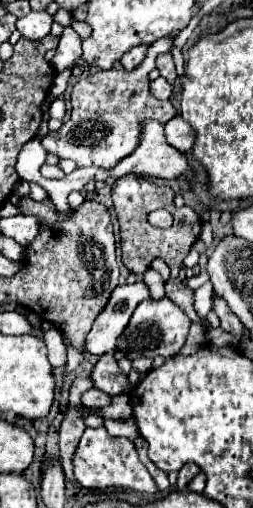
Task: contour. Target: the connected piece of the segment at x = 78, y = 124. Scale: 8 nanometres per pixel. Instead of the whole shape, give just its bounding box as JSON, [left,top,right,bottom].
[42,38,178,168]

